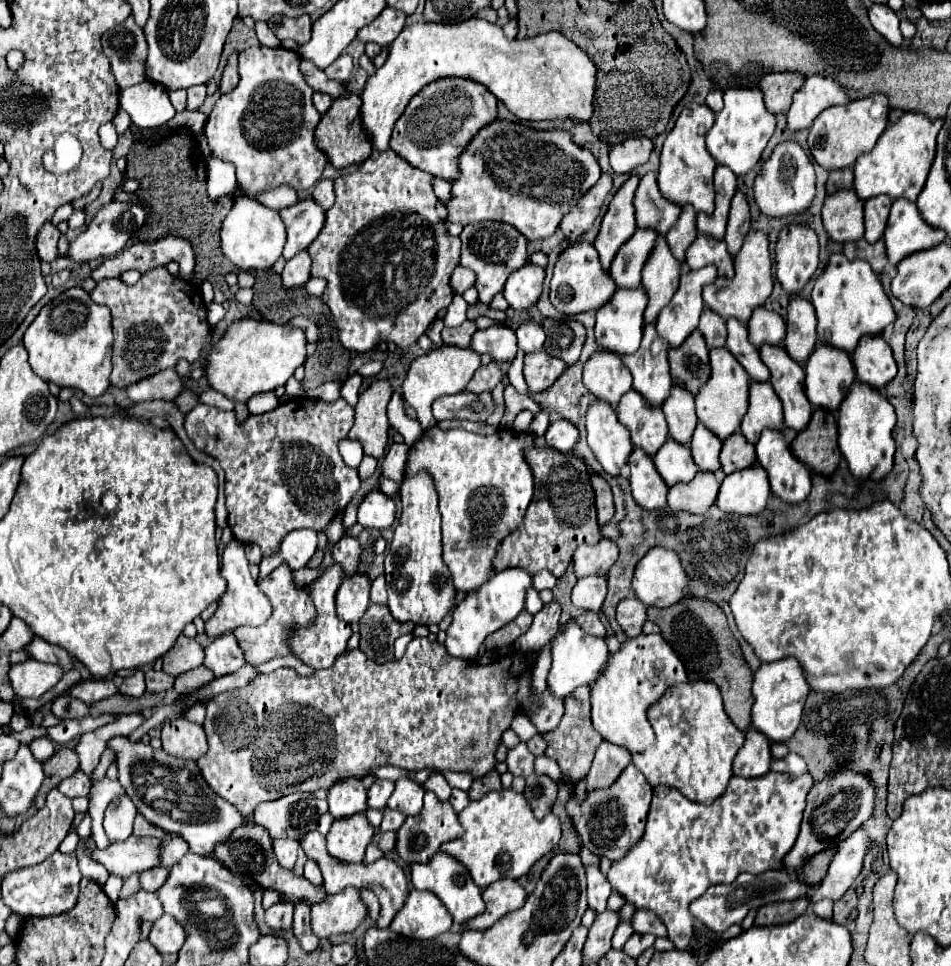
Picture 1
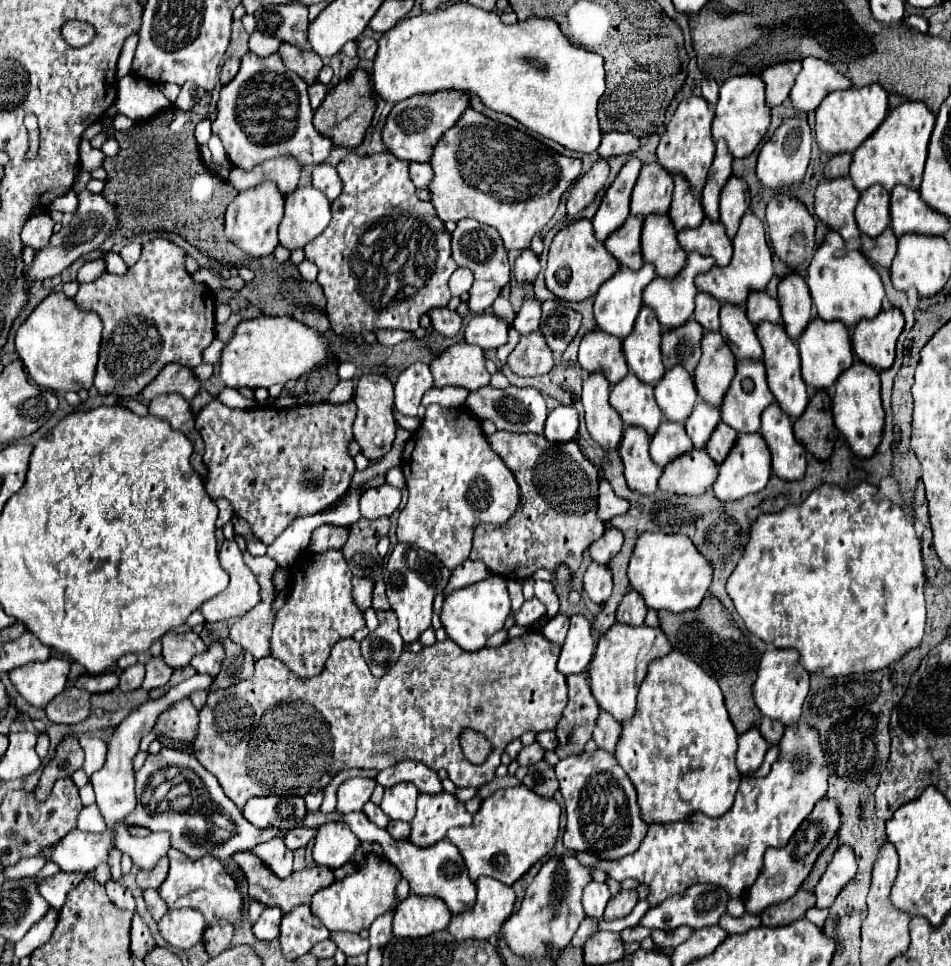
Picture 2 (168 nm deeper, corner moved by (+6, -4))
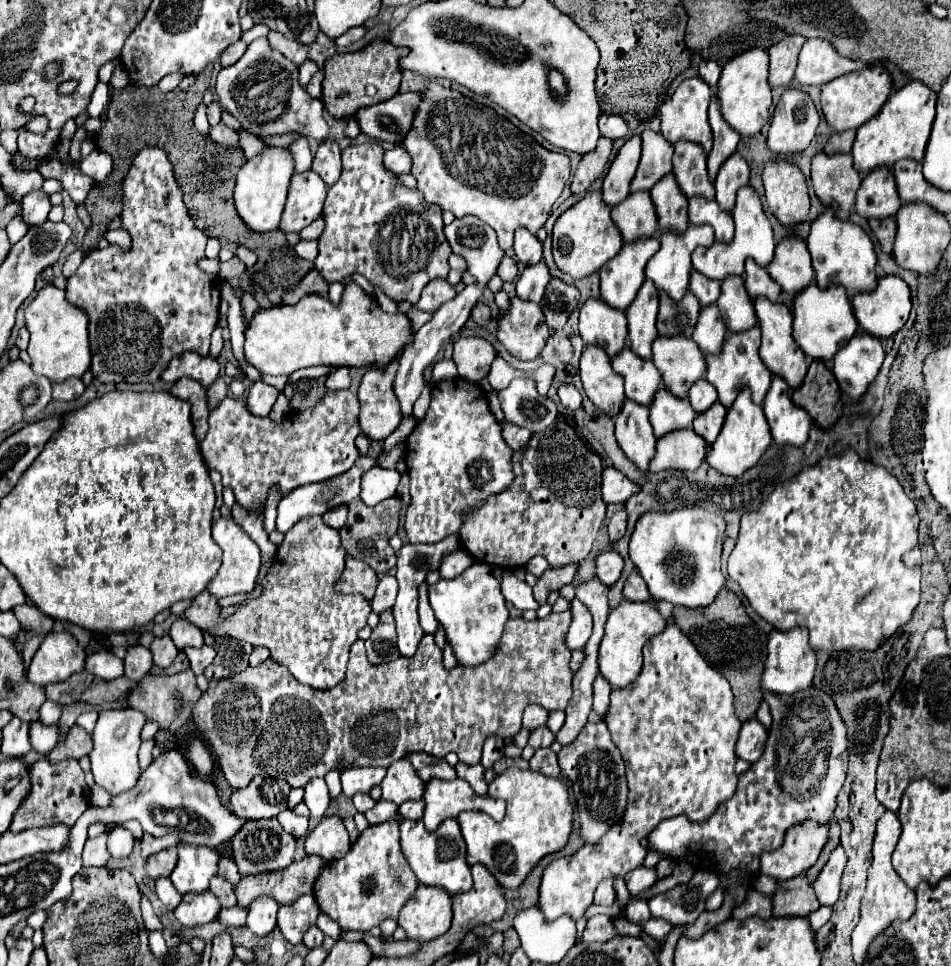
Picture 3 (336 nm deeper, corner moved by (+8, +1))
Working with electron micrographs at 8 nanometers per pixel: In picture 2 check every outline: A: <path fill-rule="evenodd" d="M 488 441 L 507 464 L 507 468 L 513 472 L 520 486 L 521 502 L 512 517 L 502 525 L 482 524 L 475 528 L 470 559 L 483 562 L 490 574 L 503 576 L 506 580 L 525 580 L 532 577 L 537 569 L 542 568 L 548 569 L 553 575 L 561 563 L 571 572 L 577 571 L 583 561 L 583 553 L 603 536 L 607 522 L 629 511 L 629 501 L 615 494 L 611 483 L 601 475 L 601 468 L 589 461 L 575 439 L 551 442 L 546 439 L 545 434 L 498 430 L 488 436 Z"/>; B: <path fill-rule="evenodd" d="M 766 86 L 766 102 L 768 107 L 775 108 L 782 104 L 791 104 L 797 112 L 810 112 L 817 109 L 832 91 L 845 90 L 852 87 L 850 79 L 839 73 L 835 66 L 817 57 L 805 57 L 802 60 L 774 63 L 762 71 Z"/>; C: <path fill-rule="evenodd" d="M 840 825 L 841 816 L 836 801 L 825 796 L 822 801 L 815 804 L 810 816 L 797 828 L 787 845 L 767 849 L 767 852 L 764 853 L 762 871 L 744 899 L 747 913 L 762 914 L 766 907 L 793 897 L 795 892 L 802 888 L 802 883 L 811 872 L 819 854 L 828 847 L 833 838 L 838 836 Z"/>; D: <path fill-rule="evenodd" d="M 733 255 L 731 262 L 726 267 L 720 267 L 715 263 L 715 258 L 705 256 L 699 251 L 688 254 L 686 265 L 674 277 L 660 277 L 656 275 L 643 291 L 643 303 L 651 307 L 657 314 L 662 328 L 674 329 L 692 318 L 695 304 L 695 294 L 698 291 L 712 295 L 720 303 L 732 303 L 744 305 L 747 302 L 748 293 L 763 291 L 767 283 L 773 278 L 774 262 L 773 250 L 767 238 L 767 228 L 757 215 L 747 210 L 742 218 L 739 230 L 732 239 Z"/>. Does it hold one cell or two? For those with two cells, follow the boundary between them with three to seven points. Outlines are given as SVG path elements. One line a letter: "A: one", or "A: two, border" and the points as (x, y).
A: two, border (602, 476), (598, 481), (597, 487), (596, 514), (606, 523)
B: two, border (802, 60), (800, 71), (789, 90), (787, 97), (789, 102)
C: one
D: two, border (716, 264), (708, 270), (700, 272), (694, 278), (693, 282), (698, 290)

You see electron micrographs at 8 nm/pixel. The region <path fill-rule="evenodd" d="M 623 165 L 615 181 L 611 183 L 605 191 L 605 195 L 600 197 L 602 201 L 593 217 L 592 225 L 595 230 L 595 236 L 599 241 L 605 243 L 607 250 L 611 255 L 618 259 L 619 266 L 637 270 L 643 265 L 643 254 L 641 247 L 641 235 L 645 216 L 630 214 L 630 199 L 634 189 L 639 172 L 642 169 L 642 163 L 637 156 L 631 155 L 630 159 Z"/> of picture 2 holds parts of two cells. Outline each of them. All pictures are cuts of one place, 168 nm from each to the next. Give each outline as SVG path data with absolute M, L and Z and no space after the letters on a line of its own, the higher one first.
M634 155L626 162L619 175L615 177L615 181L605 191L605 195L600 197L602 201L592 220L595 236L602 242L605 242L613 231L622 228L630 215L632 191L644 163Z
M632 215L623 223L622 228L613 231L605 239L605 246L611 255L618 259L619 266L637 270L643 265L641 235L645 216Z

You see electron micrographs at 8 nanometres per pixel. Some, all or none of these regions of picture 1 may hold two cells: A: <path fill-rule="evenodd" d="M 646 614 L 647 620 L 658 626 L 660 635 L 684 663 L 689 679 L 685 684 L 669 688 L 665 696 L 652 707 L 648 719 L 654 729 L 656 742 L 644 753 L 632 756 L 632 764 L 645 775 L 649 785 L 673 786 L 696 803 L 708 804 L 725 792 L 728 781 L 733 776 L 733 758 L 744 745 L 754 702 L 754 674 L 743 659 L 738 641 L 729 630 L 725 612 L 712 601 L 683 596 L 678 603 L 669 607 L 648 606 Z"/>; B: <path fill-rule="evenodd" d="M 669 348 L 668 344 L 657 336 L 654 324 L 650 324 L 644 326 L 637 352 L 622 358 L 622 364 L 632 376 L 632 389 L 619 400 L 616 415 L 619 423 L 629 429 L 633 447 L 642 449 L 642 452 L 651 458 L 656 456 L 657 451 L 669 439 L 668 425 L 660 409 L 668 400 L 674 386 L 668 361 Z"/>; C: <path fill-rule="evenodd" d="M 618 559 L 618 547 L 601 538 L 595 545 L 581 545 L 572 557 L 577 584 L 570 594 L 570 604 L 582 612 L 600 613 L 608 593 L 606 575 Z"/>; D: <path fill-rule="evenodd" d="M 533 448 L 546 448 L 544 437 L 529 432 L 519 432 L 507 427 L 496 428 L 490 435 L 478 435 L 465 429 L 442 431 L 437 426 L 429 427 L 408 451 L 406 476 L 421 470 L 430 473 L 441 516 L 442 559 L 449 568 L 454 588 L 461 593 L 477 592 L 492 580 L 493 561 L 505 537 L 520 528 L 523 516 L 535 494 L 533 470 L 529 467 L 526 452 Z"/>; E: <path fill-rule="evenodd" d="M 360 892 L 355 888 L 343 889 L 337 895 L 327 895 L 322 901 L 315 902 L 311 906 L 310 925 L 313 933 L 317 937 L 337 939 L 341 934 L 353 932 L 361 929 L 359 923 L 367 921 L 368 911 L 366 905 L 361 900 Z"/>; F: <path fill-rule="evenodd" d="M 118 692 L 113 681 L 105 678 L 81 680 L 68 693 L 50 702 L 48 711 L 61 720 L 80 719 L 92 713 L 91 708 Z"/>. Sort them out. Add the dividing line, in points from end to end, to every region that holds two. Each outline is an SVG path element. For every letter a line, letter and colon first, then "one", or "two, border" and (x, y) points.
A: two, border (689, 679), (712, 682), (720, 694), (728, 718), (745, 731)
B: two, border (632, 387), (648, 407), (659, 408)
C: two, border (605, 576), (589, 575), (577, 580)
D: one
E: one
F: two, border (67, 694), (80, 700), (90, 708)

